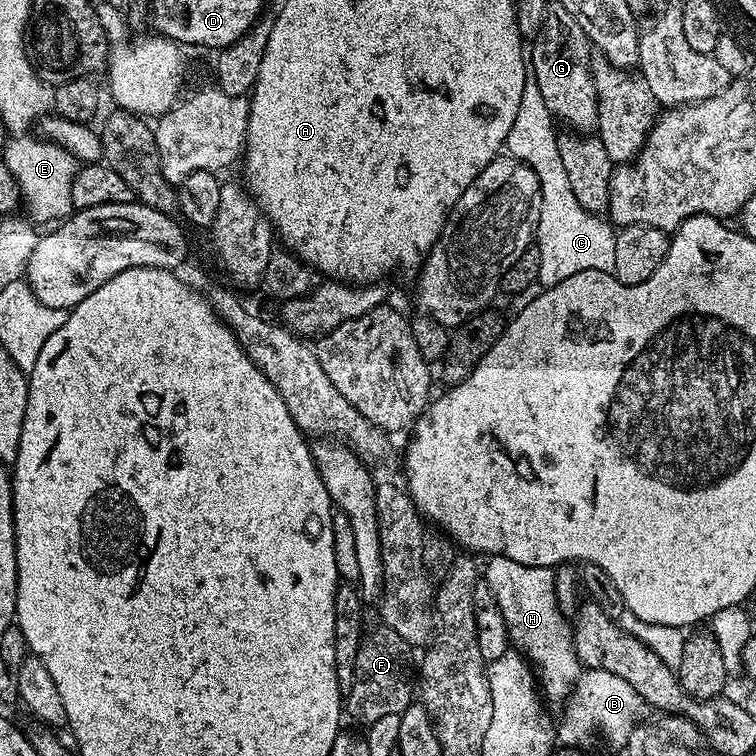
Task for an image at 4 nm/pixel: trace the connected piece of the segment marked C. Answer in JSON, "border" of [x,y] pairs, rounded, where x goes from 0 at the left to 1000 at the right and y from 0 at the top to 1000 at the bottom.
{"border":[[[698,82],[696,83],[696,108],[690,114],[690,135],[685,135],[685,151],[680,155],[680,167],[675,167],[675,177],[669,187],[669,201],[671,205],[679,206],[681,212],[688,212],[696,220],[701,220],[701,225],[706,225],[706,230],[712,235],[712,241],[714,242],[714,292],[709,295],[706,327],[697,328],[697,331],[672,353],[669,362],[661,370],[661,381],[665,382],[665,385],[672,385],[673,389],[681,389],[690,384],[696,384],[696,378],[710,374],[710,372],[713,372],[720,381],[730,381],[738,373],[754,368],[754,362],[765,362],[770,357],[791,357],[792,360],[807,361],[812,357],[812,320],[815,319],[815,307],[808,295],[798,294],[799,296],[794,296],[795,287],[788,283],[779,283],[778,279],[767,271],[765,262],[759,262],[759,251],[754,251],[754,235],[749,235],[749,224],[743,221],[743,204],[738,198],[741,180],[738,179],[738,173],[735,175],[735,168],[738,168],[737,160],[728,151],[728,146],[722,146],[722,135],[718,132],[716,122],[712,120],[712,103],[706,103],[706,87],[702,82]]]}

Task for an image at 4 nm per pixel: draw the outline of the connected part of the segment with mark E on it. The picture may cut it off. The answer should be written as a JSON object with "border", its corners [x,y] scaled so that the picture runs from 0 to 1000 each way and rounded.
{"border":[[[37,175],[22,176],[20,181],[8,185],[3,209],[26,249],[34,275],[37,270],[38,287],[50,296],[77,294],[89,290],[98,278],[95,249],[103,214],[87,197],[69,187],[48,183]]]}

